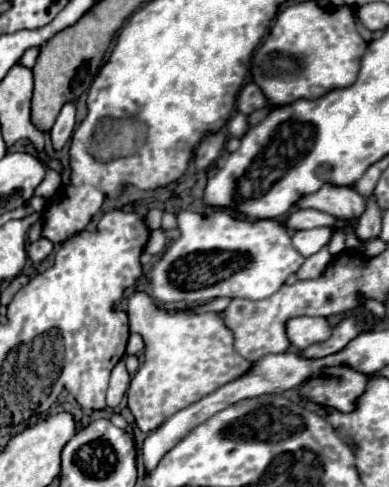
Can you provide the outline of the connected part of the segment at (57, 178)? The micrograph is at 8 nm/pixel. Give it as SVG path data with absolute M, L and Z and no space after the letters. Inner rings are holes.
M44 159L43 161L46 164L46 176L38 188L36 188L34 195L49 199L62 185L62 178L59 173L48 166Z

